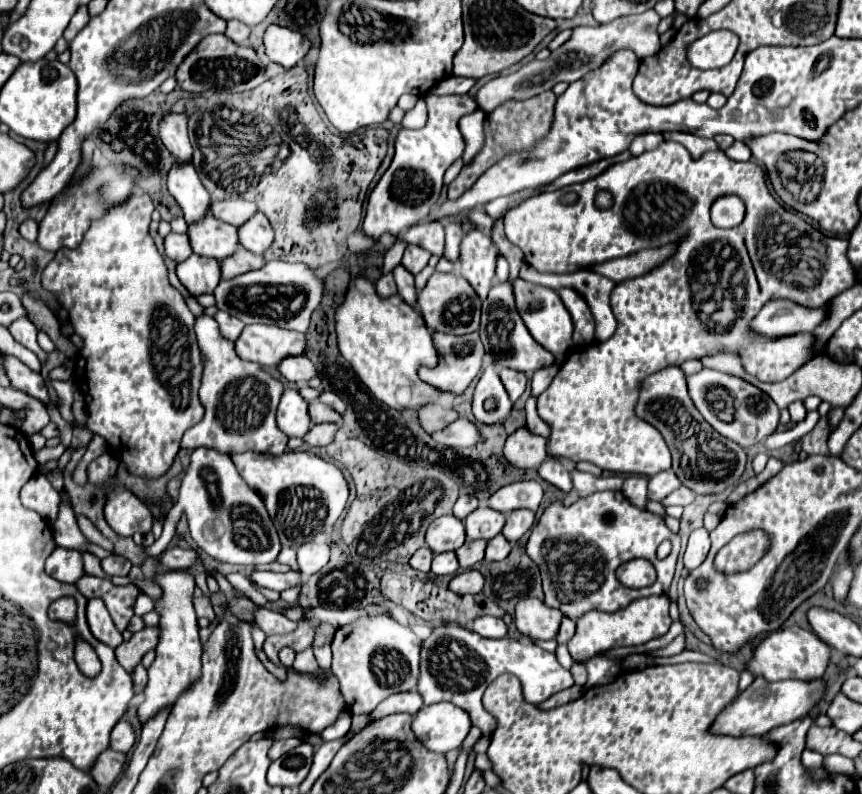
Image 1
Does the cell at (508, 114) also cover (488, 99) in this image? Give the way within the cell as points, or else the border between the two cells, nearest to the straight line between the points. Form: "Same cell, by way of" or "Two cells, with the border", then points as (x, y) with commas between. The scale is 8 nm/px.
Two cells, with the border (484, 146), (487, 114), (492, 113), (500, 105), (507, 104), (508, 101), (527, 101), (542, 93)

